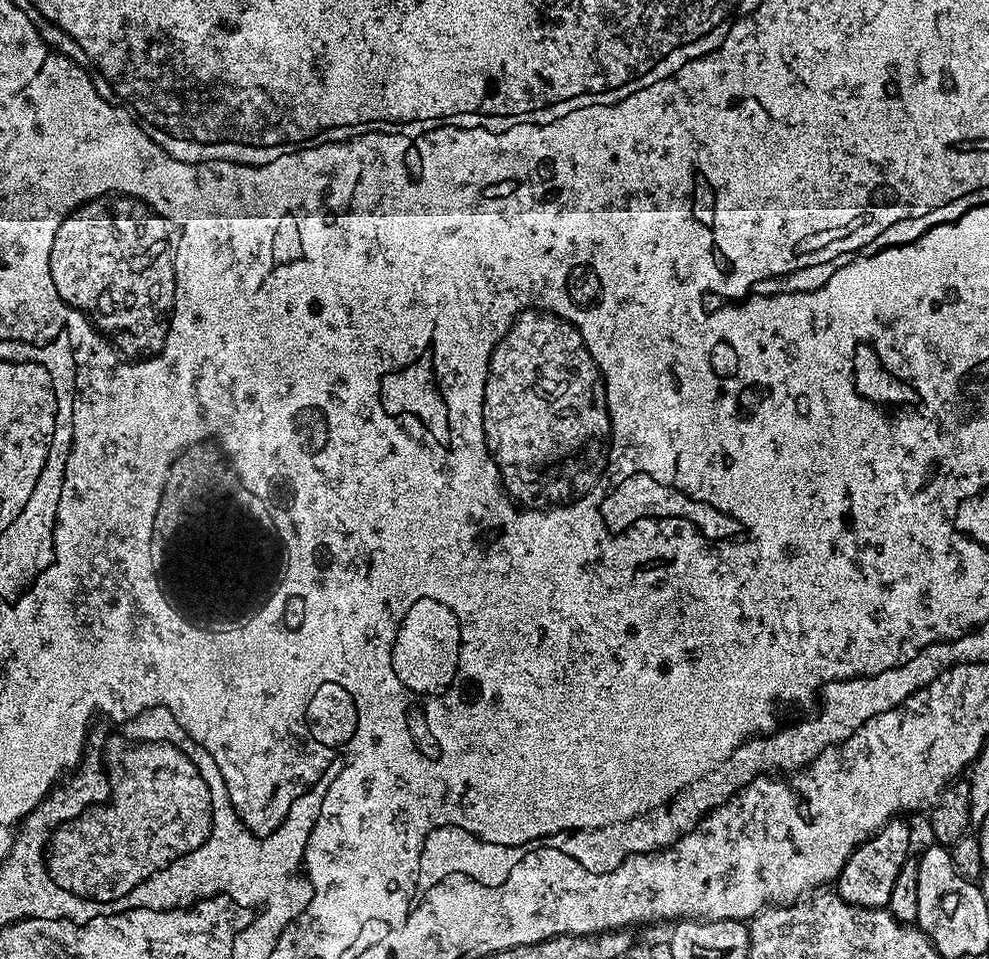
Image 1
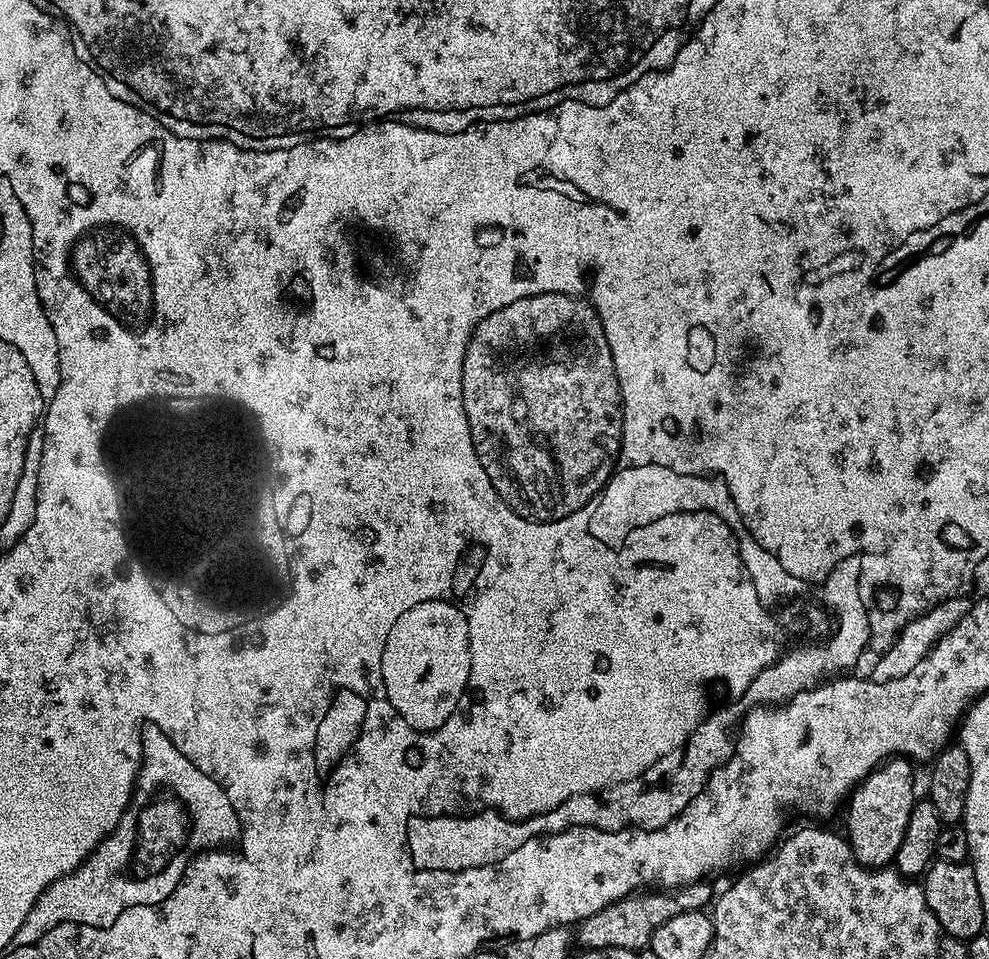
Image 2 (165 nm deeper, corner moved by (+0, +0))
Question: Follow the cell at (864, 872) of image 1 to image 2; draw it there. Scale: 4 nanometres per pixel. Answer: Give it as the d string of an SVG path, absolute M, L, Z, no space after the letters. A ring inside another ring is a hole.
M889 758L873 768L872 773L852 789L847 801L848 832L846 839L854 858L866 868L886 868L895 861L898 846L910 823L910 810L918 799L912 781L913 761L908 758Z

